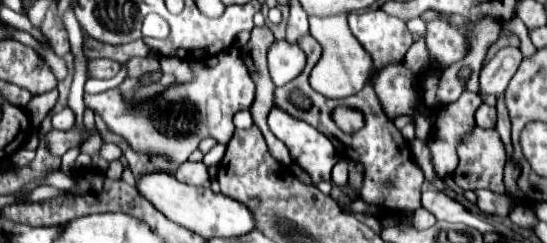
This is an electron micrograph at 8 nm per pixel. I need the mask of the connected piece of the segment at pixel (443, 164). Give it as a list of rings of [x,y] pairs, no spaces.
[[[462,93],[454,103],[448,103],[436,115],[434,129],[428,137],[428,149],[432,153],[432,165],[438,177],[450,177],[458,167],[458,145],[476,127],[474,113],[482,99],[478,93]]]

